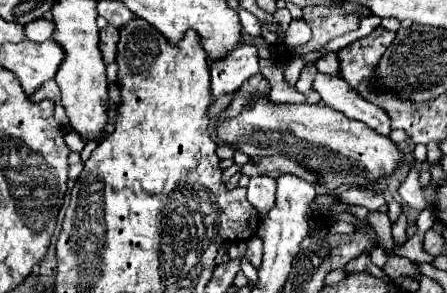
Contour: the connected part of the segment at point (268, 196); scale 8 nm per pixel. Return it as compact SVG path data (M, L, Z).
M256 176L250 178L248 184L248 202L256 206L256 210L260 214L266 214L268 208L272 208L274 204L274 192L276 192L276 180L270 176Z

